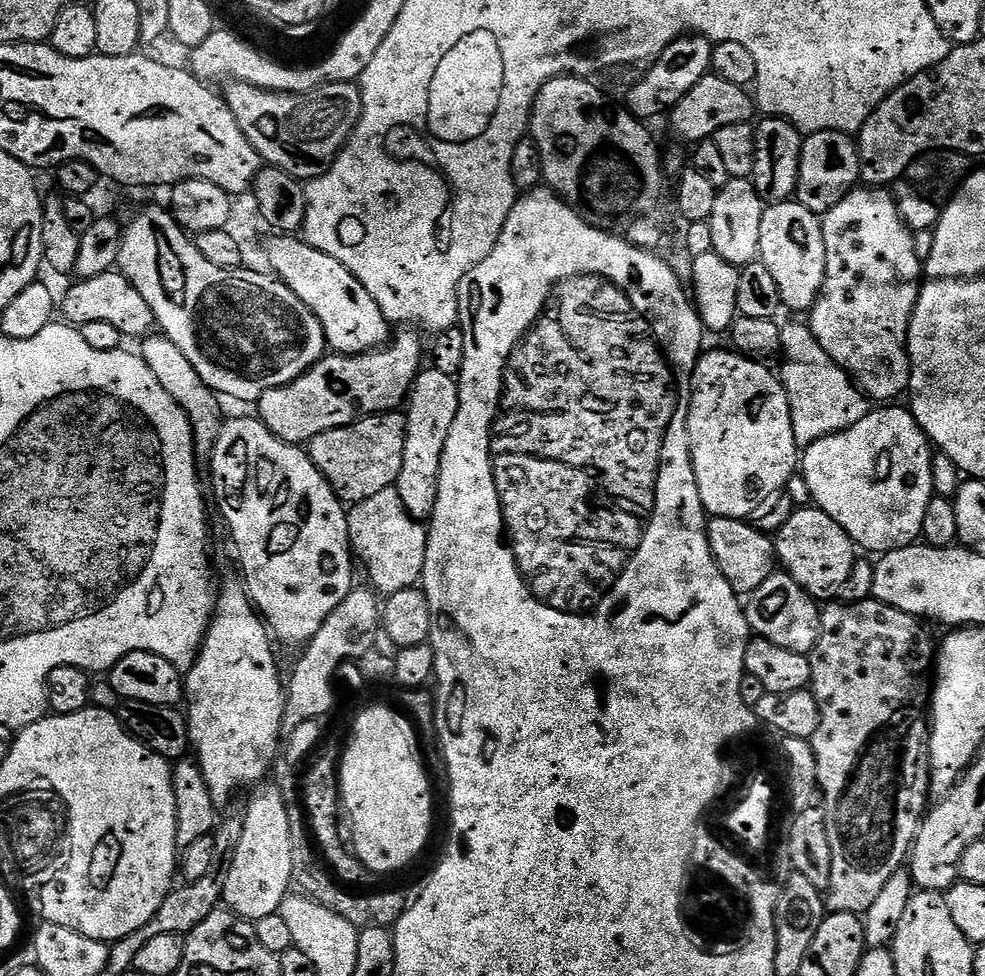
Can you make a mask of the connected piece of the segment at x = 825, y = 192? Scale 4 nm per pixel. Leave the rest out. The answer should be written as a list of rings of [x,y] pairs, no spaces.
[[[814,132],[803,137],[795,199],[806,210],[817,214],[829,212],[860,183],[860,149],[849,133]]]

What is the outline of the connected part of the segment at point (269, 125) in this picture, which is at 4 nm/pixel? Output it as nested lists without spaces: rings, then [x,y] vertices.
[[[229,83],[222,95],[234,114],[242,134],[254,146],[265,165],[280,168],[301,182],[317,180],[336,153],[347,144],[362,114],[359,83],[326,84],[314,92],[293,96],[286,92],[266,92],[249,84]]]

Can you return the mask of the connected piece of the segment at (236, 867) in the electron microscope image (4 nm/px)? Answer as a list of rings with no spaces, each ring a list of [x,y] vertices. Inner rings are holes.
[[[276,782],[268,783],[261,783],[253,791],[257,792],[253,794],[248,809],[243,809],[242,838],[238,838],[238,846],[227,861],[228,868],[224,872],[223,903],[236,915],[253,922],[266,918],[266,914],[279,912],[294,884],[294,853],[286,802],[282,802],[279,785]]]

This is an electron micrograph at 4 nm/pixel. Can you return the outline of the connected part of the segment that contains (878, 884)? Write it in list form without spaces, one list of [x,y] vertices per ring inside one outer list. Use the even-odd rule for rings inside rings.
[[[869,598],[857,604],[832,602],[820,613],[820,637],[810,654],[812,661],[812,683],[810,690],[816,695],[820,721],[818,730],[812,735],[814,758],[818,762],[819,795],[826,814],[826,834],[830,834],[830,886],[826,889],[826,908],[828,912],[854,912],[863,914],[870,910],[871,904],[878,899],[882,886],[890,882],[896,872],[901,871],[900,864],[909,859],[912,845],[916,843],[916,833],[920,830],[920,822],[929,807],[929,733],[930,733],[930,701],[934,685],[934,644],[928,641],[926,633],[920,629],[921,621],[917,617],[906,614],[889,604]]]

